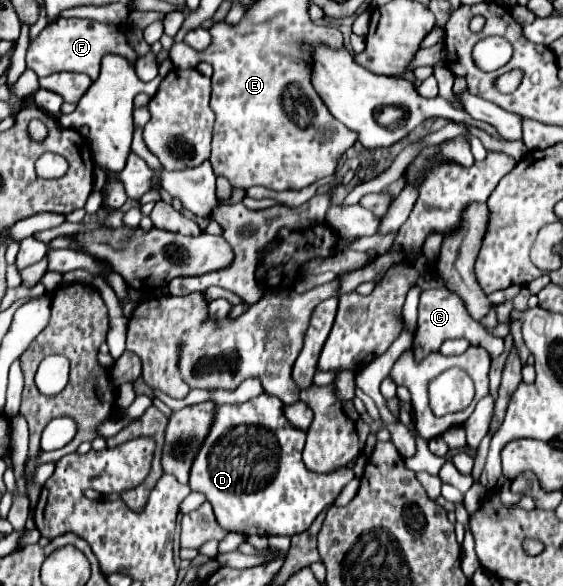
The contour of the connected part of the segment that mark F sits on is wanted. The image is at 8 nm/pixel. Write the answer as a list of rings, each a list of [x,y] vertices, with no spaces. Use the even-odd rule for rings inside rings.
[[[59,18],[57,22],[45,26],[37,38],[31,40],[27,48],[27,68],[37,76],[47,76],[63,70],[83,72],[95,82],[101,70],[101,58],[105,54],[119,54],[127,58],[131,64],[137,60],[137,52],[127,42],[127,26],[125,24],[105,24],[89,18]]]

